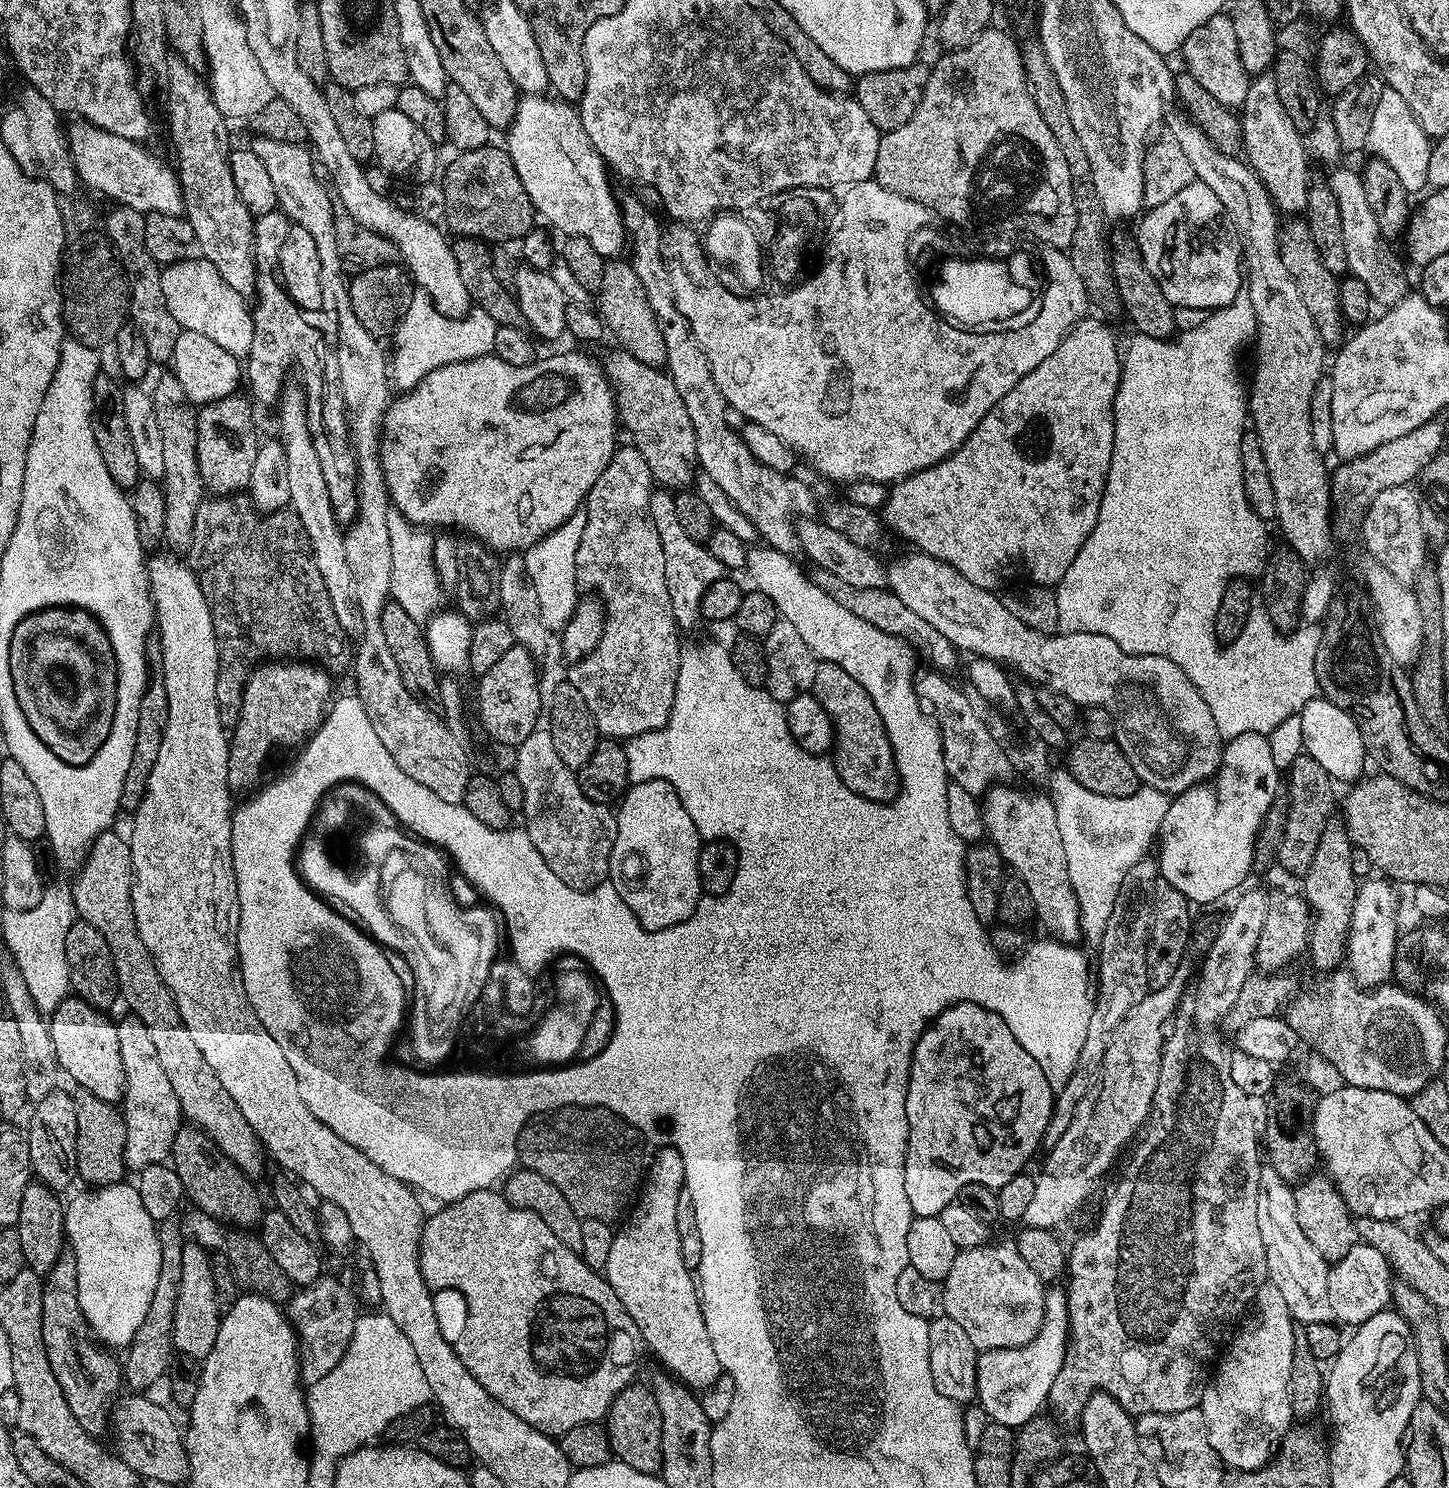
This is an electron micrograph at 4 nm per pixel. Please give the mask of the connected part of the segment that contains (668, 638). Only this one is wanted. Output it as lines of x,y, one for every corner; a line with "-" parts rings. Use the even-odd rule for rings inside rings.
617,447
606,470
598,474
598,482
594,482
588,491
588,499
582,508
586,514
586,526
582,530
582,542
578,542
576,583
581,589
589,588
592,591
589,593
602,601
604,633
596,649
575,661
566,676
567,683
573,684
578,694
582,694
586,706
590,706
597,733
621,742
667,726
682,655
681,633
676,626
674,606
670,606
670,590
666,586
666,558
650,514
654,481
650,466
646,466
646,458
642,458
636,447
627,447

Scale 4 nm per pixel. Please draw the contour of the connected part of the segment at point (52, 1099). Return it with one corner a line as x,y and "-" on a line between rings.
57,1090
46,1094
46,1098
35,1101
31,1112
32,1117
28,1120
26,1135
30,1146
32,1175
39,1183
45,1184
53,1192
63,1193
63,1188
70,1187
78,1180
76,1175
78,1118
76,1117
75,1099
71,1095
67,1096
63,1090

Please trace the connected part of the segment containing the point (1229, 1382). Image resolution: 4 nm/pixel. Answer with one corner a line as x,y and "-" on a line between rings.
1265,1281
1204,1388
1200,1409
1206,1420
1210,1446
1229,1469
1252,1472
1267,1465
1293,1425
1289,1380
1296,1339
1294,1330
1296,1326
1283,1295
1272,1281

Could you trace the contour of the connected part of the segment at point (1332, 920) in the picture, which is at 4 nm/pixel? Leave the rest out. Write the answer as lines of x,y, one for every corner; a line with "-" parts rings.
1339,819
1328,821
1322,838
1318,838
1318,850
1310,870
1304,873
1302,895
1308,902
1310,912
1310,935
1307,955
1312,955
1312,964
1323,974
1331,974
1345,963
1348,955
1348,931
1352,926
1354,898
1358,887
1358,877
1350,867
1354,845
1348,830

